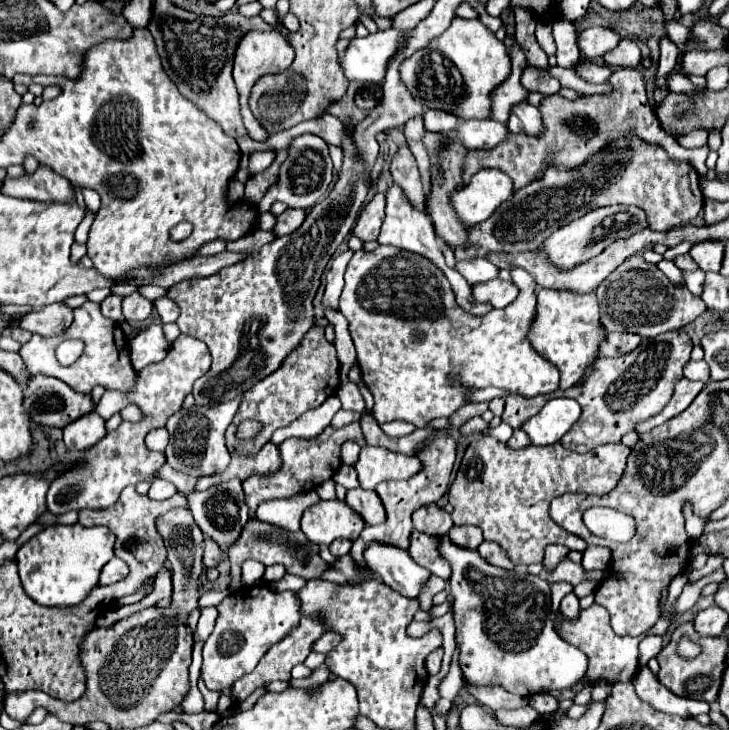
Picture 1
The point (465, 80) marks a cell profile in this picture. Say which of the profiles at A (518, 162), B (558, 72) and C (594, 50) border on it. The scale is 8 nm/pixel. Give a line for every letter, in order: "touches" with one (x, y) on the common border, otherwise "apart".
A: apart
B: apart
C: apart

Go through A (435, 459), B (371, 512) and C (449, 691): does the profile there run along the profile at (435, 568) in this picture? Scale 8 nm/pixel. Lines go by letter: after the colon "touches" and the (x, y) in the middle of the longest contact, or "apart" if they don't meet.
A: touches (409, 539)
B: apart
C: apart

